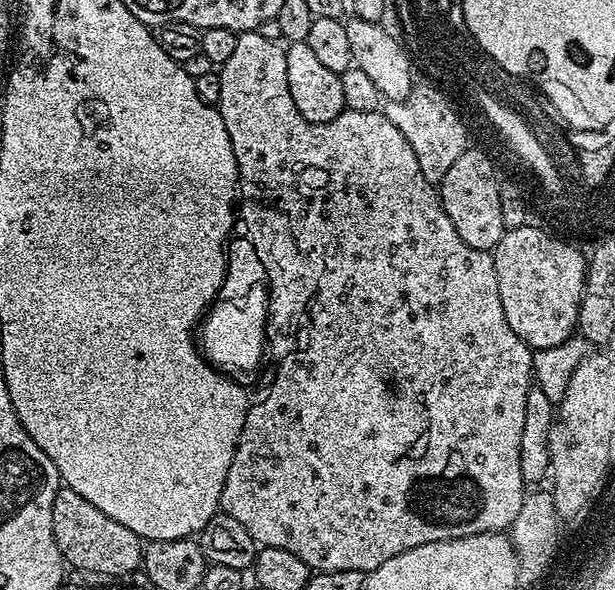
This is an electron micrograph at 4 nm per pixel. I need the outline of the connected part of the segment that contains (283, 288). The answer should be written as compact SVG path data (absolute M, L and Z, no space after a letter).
M241 32L237 35L235 53L231 60L220 67L221 76L221 100L219 109L223 116L223 124L229 133L231 148L235 152L237 172L239 175L239 218L245 221L247 237L258 252L259 260L265 269L269 291L268 329L271 331L271 346L277 353L277 375L273 378L273 387L265 394L262 402L254 401L247 412L247 420L243 424L243 432L237 441L235 456L231 460L231 468L227 468L227 480L223 484L220 509L230 514L247 532L256 540L258 547L270 546L271 548L283 548L287 552L295 552L299 560L309 565L310 571L320 572L347 572L359 570L368 572L387 564L391 556L399 556L411 548L419 548L423 544L442 542L452 538L466 538L476 534L491 534L505 532L510 529L513 521L523 505L527 493L527 484L523 480L521 471L521 445L523 444L523 424L527 412L527 392L533 377L534 351L529 349L515 332L511 332L511 324L507 324L507 316L503 316L503 300L499 300L499 280L495 276L495 260L492 253L479 248L471 248L471 244L463 244L459 232L455 232L455 224L451 224L447 212L441 203L440 193L435 189L434 183L429 182L423 176L423 168L419 168L419 160L405 132L395 126L384 112L355 112L346 109L330 122L308 122L303 116L299 116L299 108L295 108L295 100L291 100L291 88L287 88L287 56L286 47L280 41L272 42L265 32Z

